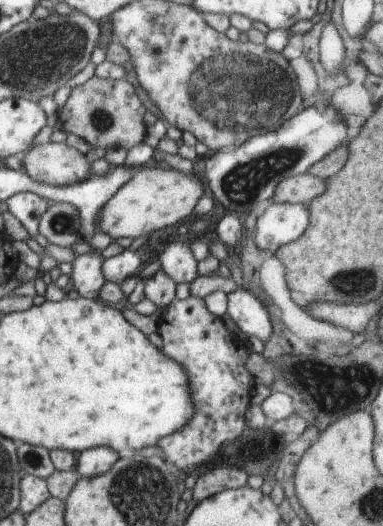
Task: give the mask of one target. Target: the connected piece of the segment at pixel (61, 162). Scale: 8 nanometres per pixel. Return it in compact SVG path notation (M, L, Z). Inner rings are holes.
M66 143L33 145L21 161L24 172L35 182L56 187L82 183L93 172L85 155Z

